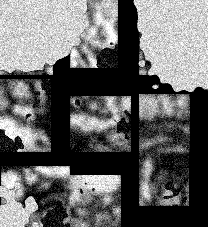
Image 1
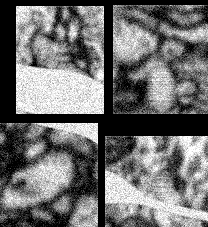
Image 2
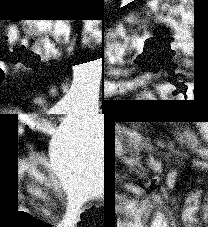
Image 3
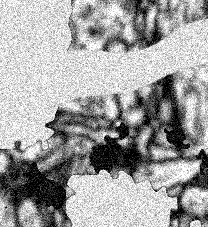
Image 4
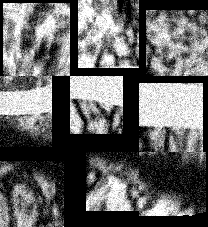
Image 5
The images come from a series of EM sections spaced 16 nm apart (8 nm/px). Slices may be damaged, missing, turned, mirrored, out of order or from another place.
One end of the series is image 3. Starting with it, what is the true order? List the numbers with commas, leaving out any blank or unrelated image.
3, 2, 1, 4, 5

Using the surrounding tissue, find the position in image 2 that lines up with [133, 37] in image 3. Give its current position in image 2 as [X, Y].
[177, 196]

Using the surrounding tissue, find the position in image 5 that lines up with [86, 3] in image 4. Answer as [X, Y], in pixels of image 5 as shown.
[86, 19]

